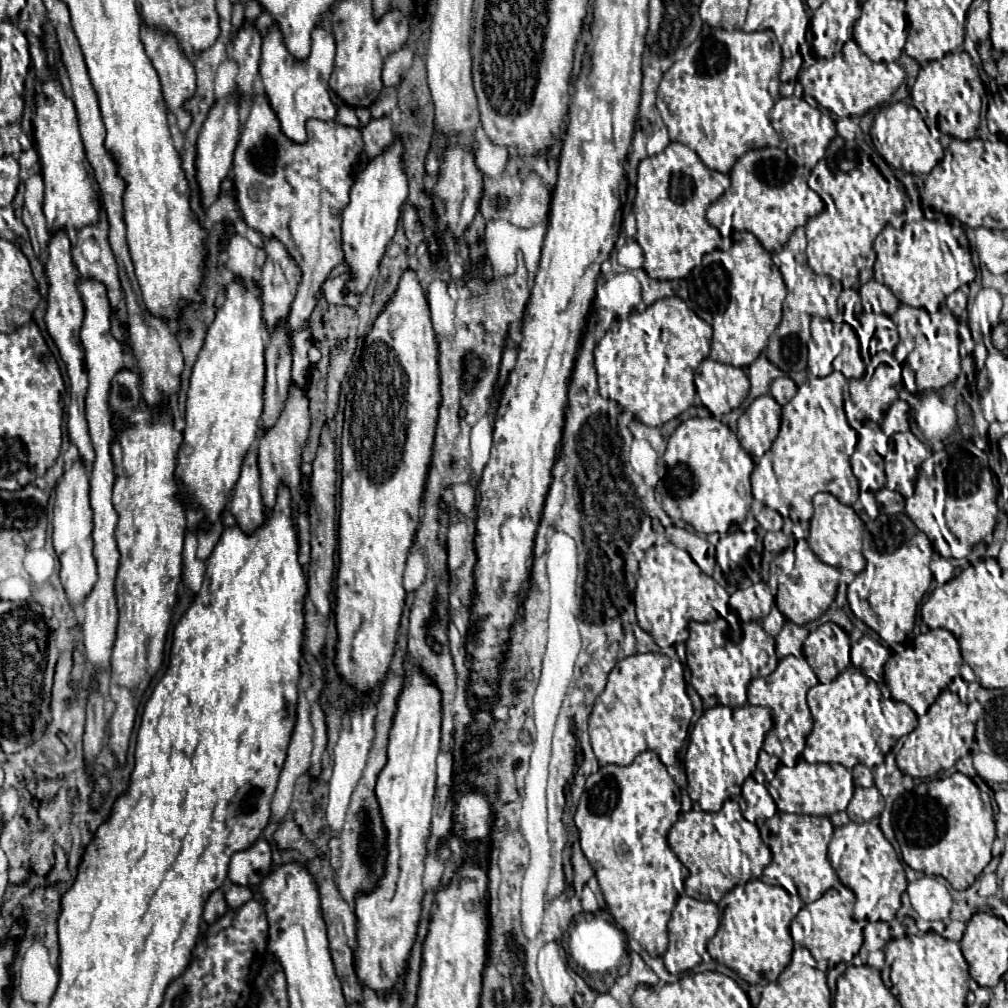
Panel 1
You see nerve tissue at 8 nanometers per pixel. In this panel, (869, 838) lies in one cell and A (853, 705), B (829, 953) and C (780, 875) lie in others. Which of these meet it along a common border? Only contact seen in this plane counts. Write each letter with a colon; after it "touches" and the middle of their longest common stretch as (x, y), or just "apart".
A: apart
B: touches (853, 894)
C: touches (829, 857)

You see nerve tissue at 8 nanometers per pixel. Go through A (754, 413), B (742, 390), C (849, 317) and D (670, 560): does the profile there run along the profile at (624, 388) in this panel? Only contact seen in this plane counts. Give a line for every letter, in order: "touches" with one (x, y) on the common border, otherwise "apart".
A: apart
B: touches (693, 378)
C: apart
D: apart

